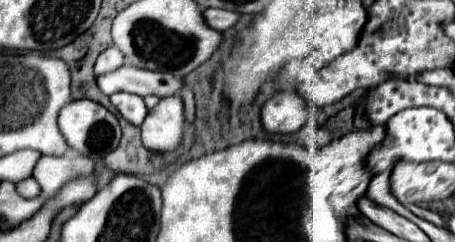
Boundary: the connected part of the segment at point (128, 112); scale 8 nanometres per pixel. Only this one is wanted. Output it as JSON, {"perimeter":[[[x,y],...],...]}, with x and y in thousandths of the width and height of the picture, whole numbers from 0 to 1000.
{"perimeter":[[[253,384],[240,401],[244,434],[292,517],[310,517],[319,475],[323,475],[323,442],[314,426],[314,409],[305,393],[288,393],[288,384]]]}

